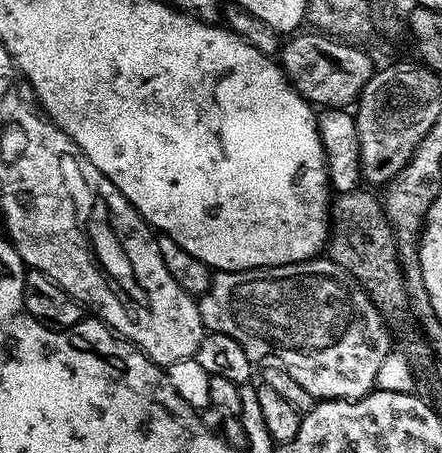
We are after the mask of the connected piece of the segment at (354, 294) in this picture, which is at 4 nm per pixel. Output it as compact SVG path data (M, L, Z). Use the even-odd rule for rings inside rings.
M319 256L287 266L267 266L265 270L219 270L211 277L208 292L197 299L203 327L232 336L244 348L251 363L261 363L271 357L269 354L282 354L281 361L289 367L292 377L316 400L362 398L375 389L380 364L391 349L383 342L370 302L358 294L358 286L338 270L339 266L326 256Z

